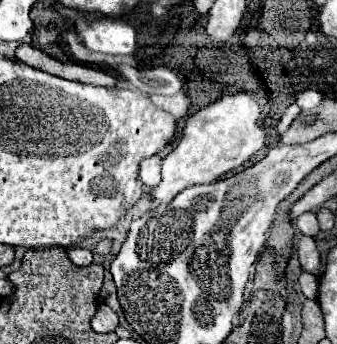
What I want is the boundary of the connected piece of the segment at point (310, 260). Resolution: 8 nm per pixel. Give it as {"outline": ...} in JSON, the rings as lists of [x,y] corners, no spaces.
{"outline":[[[301,237],[299,241],[299,261],[301,261],[301,267],[305,271],[309,271],[311,275],[321,273],[321,257],[319,257],[319,251],[315,247],[314,238]]]}

